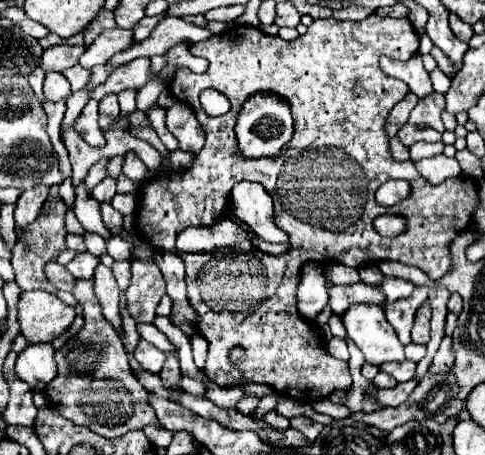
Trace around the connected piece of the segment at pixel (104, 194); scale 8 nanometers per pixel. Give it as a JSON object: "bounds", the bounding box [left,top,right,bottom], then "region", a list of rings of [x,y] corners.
{"bounds":[93,177,117,203],"region":[[[105,177],[99,185],[93,187],[93,197],[95,197],[99,203],[101,203],[101,201],[111,203],[111,199],[113,199],[113,195],[115,195],[115,183],[117,183],[115,177]]]}

